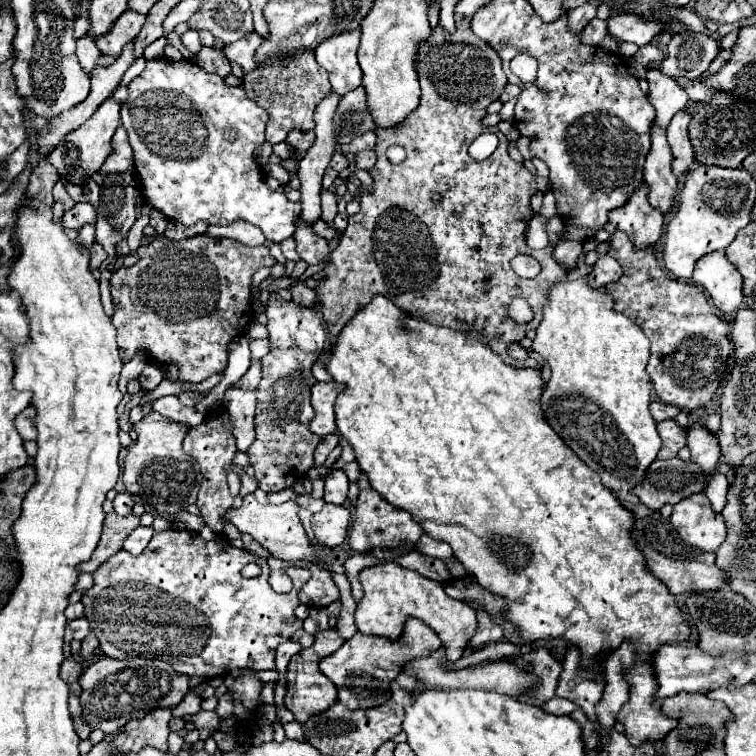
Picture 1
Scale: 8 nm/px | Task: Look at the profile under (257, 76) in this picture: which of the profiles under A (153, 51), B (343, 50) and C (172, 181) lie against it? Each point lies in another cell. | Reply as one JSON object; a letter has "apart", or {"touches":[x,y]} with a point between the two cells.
{"A":"apart","B":{"touches":[327,72]},"C":{"touches":[260,106]}}

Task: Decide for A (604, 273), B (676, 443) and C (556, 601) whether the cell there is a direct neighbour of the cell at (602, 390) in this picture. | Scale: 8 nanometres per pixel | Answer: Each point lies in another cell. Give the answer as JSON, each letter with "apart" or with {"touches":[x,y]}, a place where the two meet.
{"A":{"touches":[590,285]},"B":{"touches":[660,438]},"C":{"touches":[568,445]}}

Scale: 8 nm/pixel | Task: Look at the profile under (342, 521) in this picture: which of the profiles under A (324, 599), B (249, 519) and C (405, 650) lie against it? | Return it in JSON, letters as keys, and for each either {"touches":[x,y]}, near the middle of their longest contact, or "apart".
{"A":"apart","B":{"touches":[322,544]},"C":"apart"}

